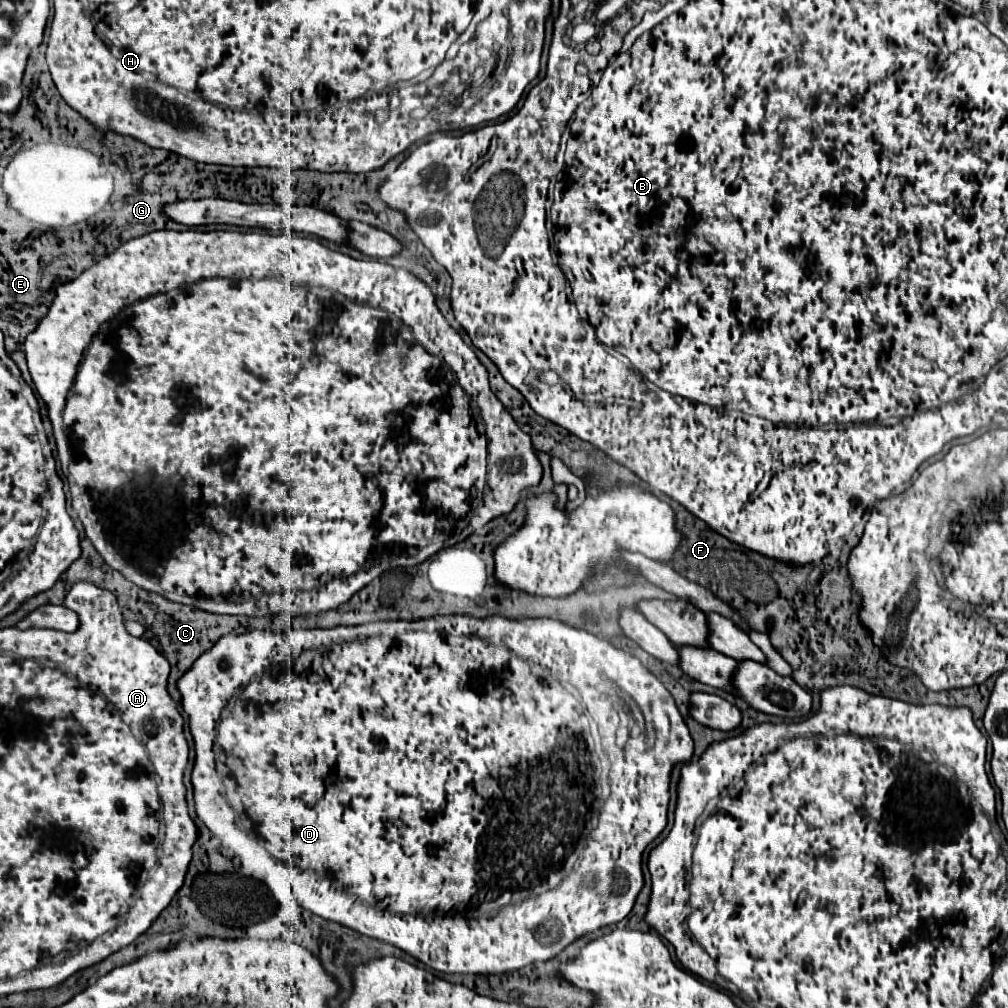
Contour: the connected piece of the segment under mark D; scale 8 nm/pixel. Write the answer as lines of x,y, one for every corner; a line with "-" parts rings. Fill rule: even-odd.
436,615
436,617
430,617
430,627
428,627
428,621
374,621
374,623
368,623
368,625
354,625
354,627
348,627
348,625
338,625
338,627
332,627
332,629
298,629
294,631
290,629
288,633
288,645
286,645
286,633
274,633
274,631
260,631
260,629
254,629
254,631
248,631
248,633
242,633
242,635
236,635
236,633
228,633
224,637
220,637
212,649
204,651
196,661
194,661
194,667
190,667
180,679
178,679
178,691
182,695
182,707
184,711
188,713
188,721
190,721
190,733
194,737
194,747
196,747
196,761
194,761
194,769
192,769
192,785
194,785
194,803
196,803
196,813
198,817
206,823
206,827
220,839
220,789
224,789
224,797
226,801
230,803
230,807
234,807
234,811
244,817
250,827
256,831
256,839
262,843
262,847
276,859
284,861
286,865
294,867
296,869
296,875
294,875
294,883
292,883
292,889
294,889
294,895
298,897
298,903
302,909
306,911
312,911
314,915
320,915
324,919
330,919
330,921
336,921
336,923
342,923
358,933
364,933
368,935
370,931
386,931
386,939
382,939
384,943
390,943
402,951
406,951
408,955
412,955
414,959
422,961
424,965
428,965
430,969
434,971
440,971
440,973
480,973
480,975
490,975
490,973
508,973
508,971
518,971
526,965
532,965
532,963
538,963
538,961
548,961
552,957
556,957
558,953
562,953
570,943
574,943
578,937
586,935
586,933
592,933
604,925
612,925
612,923
618,923
622,921
634,907
634,901
644,885
644,873
642,873
642,853
644,849
648,847
648,843
652,843
660,833
662,829
666,827
666,811
668,811
668,801
670,801
670,771
672,771
672,765
678,763
678,761
688,761
692,757
692,751
694,751
694,745
692,745
692,737
688,733
688,727
682,719
682,715
678,713
676,709
676,703
674,703
674,697
668,693
668,689
656,679
656,675
652,675
634,655
630,655
628,651
622,651
620,647
612,645
610,641
606,641
604,637
598,637
586,629
580,629
580,627
572,627
568,623
562,623
558,619
548,619
548,617
536,617
536,619
510,619
510,617
502,617
502,615
490,615
490,617
484,617
484,619
478,619
478,617
472,617
472,615
-
378,625
392,625
390,633
384,633
384,631
378,631
-
338,631
356,631
358,633
366,633
366,637
350,637
350,639
342,639
338,635
-
606,681
610,681
612,685
616,685
620,691
628,693
636,705
640,707
644,719
646,719
646,727
648,727
648,735
646,737
640,737
638,741
628,741
624,747
616,743
616,729
618,729
618,713
614,709
606,709
606,701
602,701
602,693
608,691
606,689
-
234,695
234,705
230,709
230,713
226,711
220,719
218,719
218,713
222,711
222,707
226,705
226,701
-
288,727
294,727
294,735
290,735
-
288,737
296,737
296,743
286,743
-
212,745
214,745
214,751
216,751
216,767
224,767
226,775
224,777
218,777
216,771
214,771
214,751
212,751
-
590,789
590,811
588,811
588,803
586,803
586,793
-
586,859
586,867
578,867
580,861

